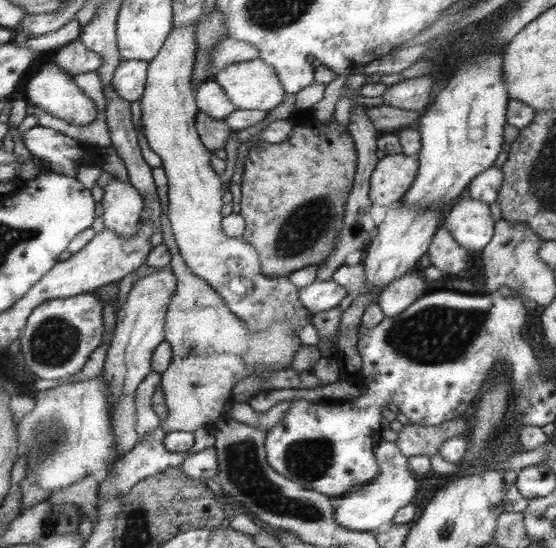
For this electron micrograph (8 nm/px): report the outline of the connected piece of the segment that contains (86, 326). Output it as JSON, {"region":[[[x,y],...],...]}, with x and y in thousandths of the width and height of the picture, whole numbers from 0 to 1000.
{"region":[[[162,535],[103,544],[67,558],[50,578],[36,617],[34,651],[59,686],[74,692],[119,692],[138,684],[164,642],[180,630],[185,589],[183,557]]]}

